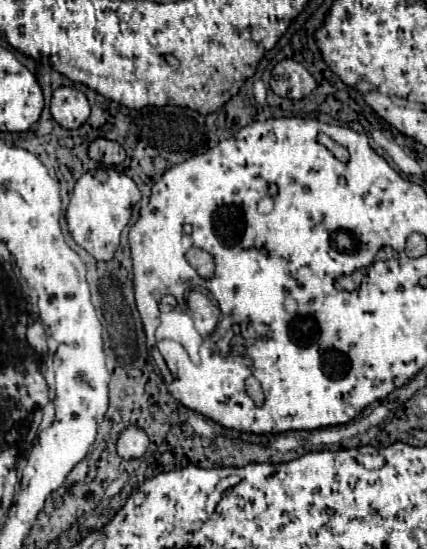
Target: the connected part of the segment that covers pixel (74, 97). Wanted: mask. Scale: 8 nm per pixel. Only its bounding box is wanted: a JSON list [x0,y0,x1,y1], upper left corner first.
[50,87,90,129]

